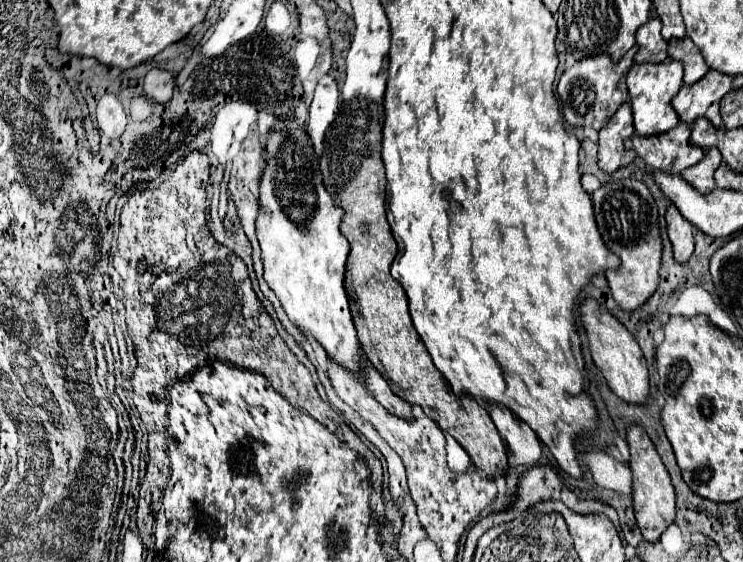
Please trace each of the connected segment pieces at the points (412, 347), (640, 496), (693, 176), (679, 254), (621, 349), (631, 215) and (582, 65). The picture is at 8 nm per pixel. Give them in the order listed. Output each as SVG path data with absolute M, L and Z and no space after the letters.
M352 99L340 107L334 123L326 131L324 151L320 157L324 185L330 195L338 195L340 207L344 209L340 231L350 243L344 281L360 347L398 397L410 405L420 405L444 433L452 435L466 449L478 469L482 469L488 477L498 477L508 467L500 433L496 431L488 411L476 399L456 397L450 391L450 385L434 367L426 347L416 335L402 285L390 275L390 265L396 257L398 245L386 221L386 175L380 149L382 125L378 105L370 99Z
M636 423L628 425L626 441L628 441L628 447L630 447L628 467L632 469L632 505L634 505L636 523L638 523L642 537L646 541L658 541L660 535L664 533L664 529L668 525L672 525L674 517L676 517L674 487L670 483L670 475L668 475L664 463L660 461L650 437L646 435L646 431L640 425L636 425Z
M708 147L704 149L704 159L698 161L696 165L684 169L680 175L694 185L700 193L710 193L714 189L714 171L718 169L718 165L722 163L720 151L716 147Z
M670 205L666 211L666 231L668 231L668 239L672 243L674 261L686 263L690 259L690 255L694 253L692 225L678 213L678 209L674 205Z
M586 297L580 303L580 321L588 335L592 361L602 371L610 389L628 403L644 403L648 397L648 369L646 369L646 359L640 351L640 345L630 335L630 331L614 315L602 309L598 301L592 297Z
M610 179L592 193L592 203L594 203L596 225L604 243L620 257L620 267L614 271L610 269L606 271L608 287L612 291L614 301L624 311L634 311L656 291L660 279L658 269L660 269L662 241L658 229L656 203L648 193L648 187L634 179Z
M634 45L618 63L614 63L606 53L596 57L584 57L562 73L556 91L560 95L564 119L570 127L594 127L598 131L608 123L608 119L616 113L616 109L628 99L626 73L632 67L636 51L638 47Z

